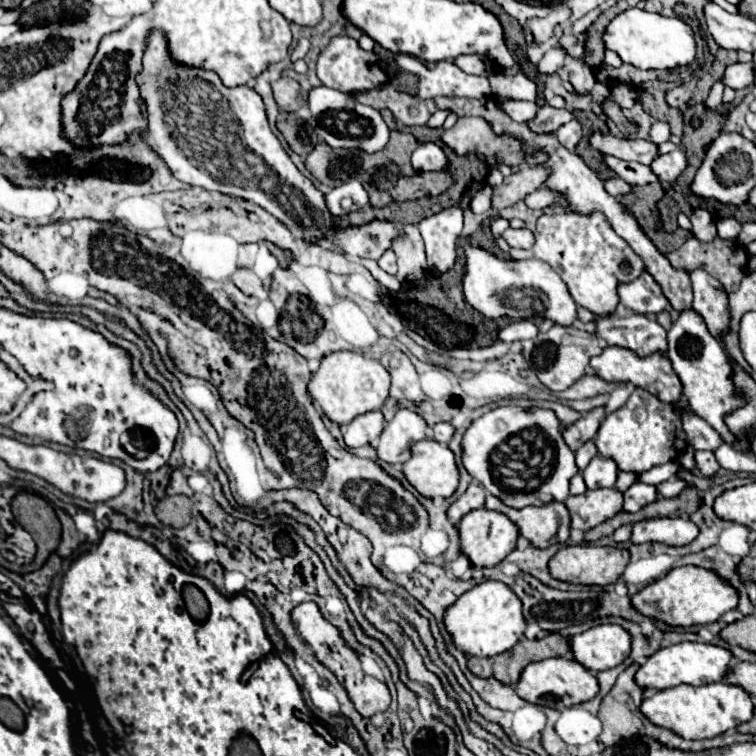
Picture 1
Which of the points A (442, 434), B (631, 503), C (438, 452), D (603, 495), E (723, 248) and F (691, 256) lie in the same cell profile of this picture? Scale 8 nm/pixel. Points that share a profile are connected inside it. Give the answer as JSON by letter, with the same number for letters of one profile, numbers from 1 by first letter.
{"A":1,"B":2,"C":3,"D":4,"E":5,"F":5}

